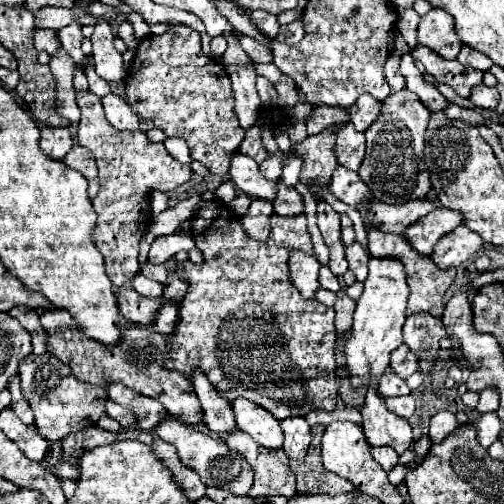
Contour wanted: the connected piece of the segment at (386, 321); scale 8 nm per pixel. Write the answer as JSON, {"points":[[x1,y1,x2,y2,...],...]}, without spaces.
{"points":[[372,257,368,269,370,273,364,283,364,293,356,301,352,333,348,335,344,345,346,369,354,389,364,385,374,387,378,379,372,377,384,375,384,371,390,365,390,353,404,343,402,325,406,321,406,301,410,293,406,285,406,273,402,265,398,265,398,261,378,261]]}

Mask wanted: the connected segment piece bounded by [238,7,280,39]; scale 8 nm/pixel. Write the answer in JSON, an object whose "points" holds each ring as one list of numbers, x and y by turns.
{"points":[[238,7,238,9,244,11,244,13,250,17,252,25,254,25,260,33,264,33,264,35,270,37,270,39,276,39,278,27,280,27,276,15,270,15,270,13,266,13,266,11,252,11,252,9,244,9,244,7]]}

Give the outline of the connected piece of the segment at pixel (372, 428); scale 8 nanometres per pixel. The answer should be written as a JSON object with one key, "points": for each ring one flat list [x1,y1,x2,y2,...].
{"points":[[368,389,366,401,362,405,364,435,370,445,388,445,398,455,402,455,412,445,412,427,406,419,390,413,384,401,378,397,376,389]]}

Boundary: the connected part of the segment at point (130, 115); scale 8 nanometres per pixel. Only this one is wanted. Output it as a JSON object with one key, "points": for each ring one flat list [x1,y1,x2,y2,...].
{"points":[[108,95,102,99,102,105,106,111,106,119,110,121,112,127,116,127,118,131,140,131,138,115,122,97]]}

